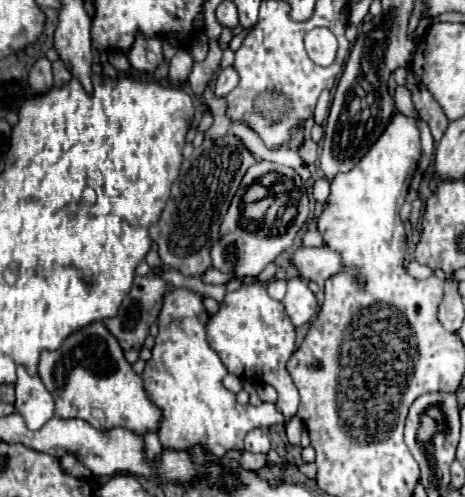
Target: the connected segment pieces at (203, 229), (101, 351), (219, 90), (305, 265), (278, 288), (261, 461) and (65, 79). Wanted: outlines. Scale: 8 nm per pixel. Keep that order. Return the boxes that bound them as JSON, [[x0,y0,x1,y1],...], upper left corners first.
[[150,132,252,276],[38,322,162,436],[214,68,238,98],[290,246,340,286],[267,280,286,300],[228,452,266,470],[52,60,72,88]]

